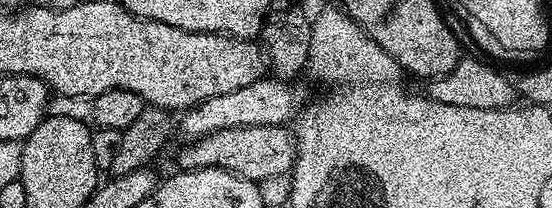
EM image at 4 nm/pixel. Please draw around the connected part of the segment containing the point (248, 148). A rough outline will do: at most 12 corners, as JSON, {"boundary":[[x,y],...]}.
{"boundary":[[283,124],[224,128],[185,143],[182,170],[218,166],[249,182],[289,175]]}

